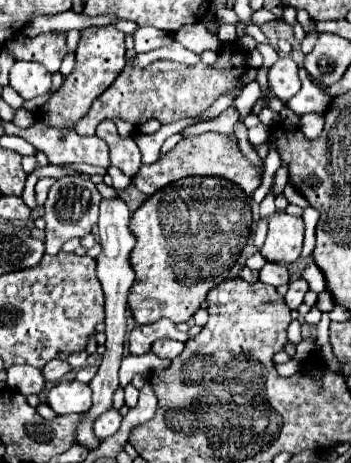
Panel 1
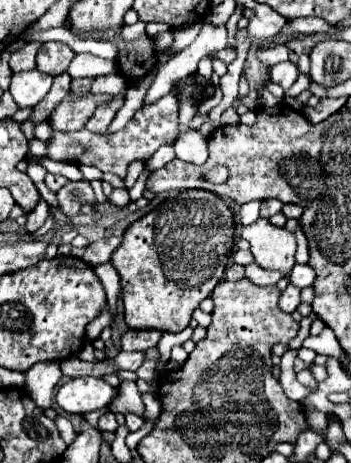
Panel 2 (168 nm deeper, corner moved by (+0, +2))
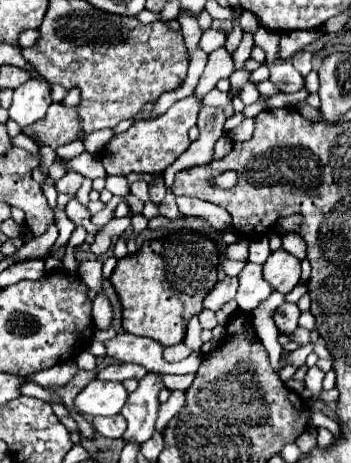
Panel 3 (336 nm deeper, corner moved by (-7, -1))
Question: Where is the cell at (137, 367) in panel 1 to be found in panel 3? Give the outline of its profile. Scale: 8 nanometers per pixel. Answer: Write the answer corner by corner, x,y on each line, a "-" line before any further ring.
146,374
140,380
136,392
130,394
122,416
128,420
128,428
122,436
124,442
134,442
142,446
154,434
154,424
158,418
158,394
164,388
160,374

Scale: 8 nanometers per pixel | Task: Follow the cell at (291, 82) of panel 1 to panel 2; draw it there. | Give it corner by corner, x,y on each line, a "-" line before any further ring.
291,61
277,63
277,65
273,65
273,67
269,69
269,79
271,79
273,83
281,85
285,91
287,91
287,89
297,81
297,75
299,75
297,65
291,63

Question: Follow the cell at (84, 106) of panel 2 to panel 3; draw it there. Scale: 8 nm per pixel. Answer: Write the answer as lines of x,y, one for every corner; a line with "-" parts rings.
58,102
50,104
42,120
22,128
20,132
30,136
34,142
40,142
42,146
50,146
52,150
56,150
58,146
76,140
78,130
80,130
80,116
76,108
68,108

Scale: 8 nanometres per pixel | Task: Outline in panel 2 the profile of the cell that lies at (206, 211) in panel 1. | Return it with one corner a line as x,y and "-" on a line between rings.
187,189
173,199
165,199
153,211
131,223
123,235
121,245
111,255
123,285
125,323
133,329
161,329
181,331
189,325
193,311
209,297
213,287
223,279
225,267
235,247
235,217
231,207
211,191

